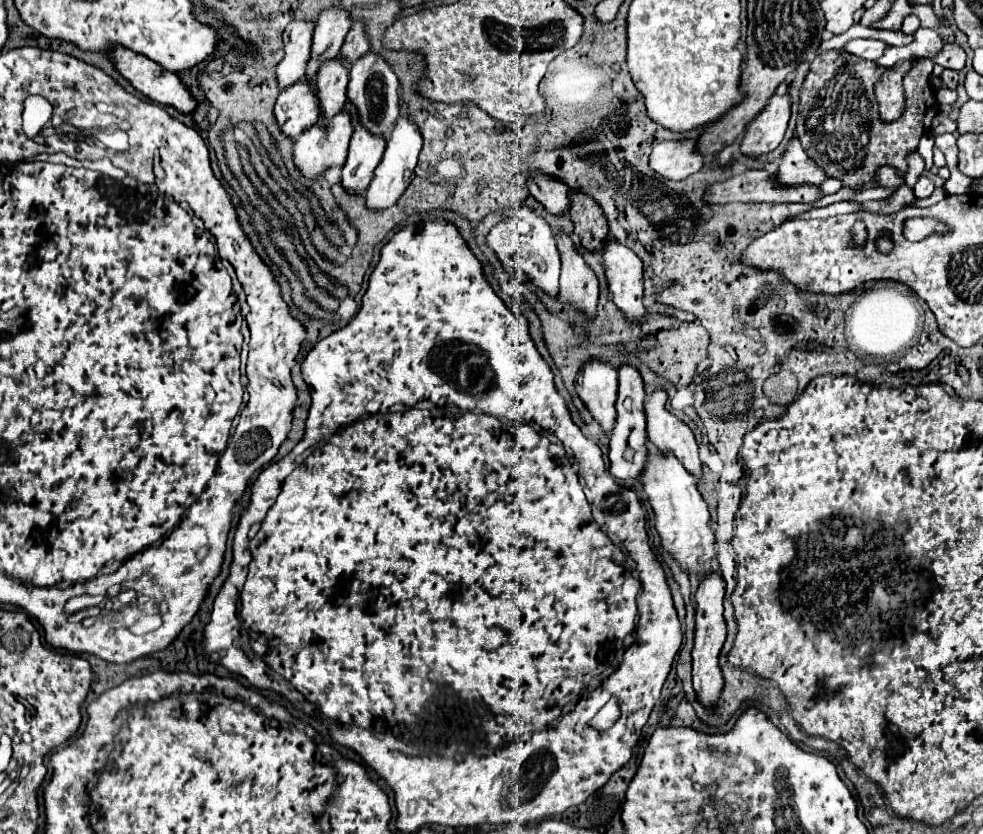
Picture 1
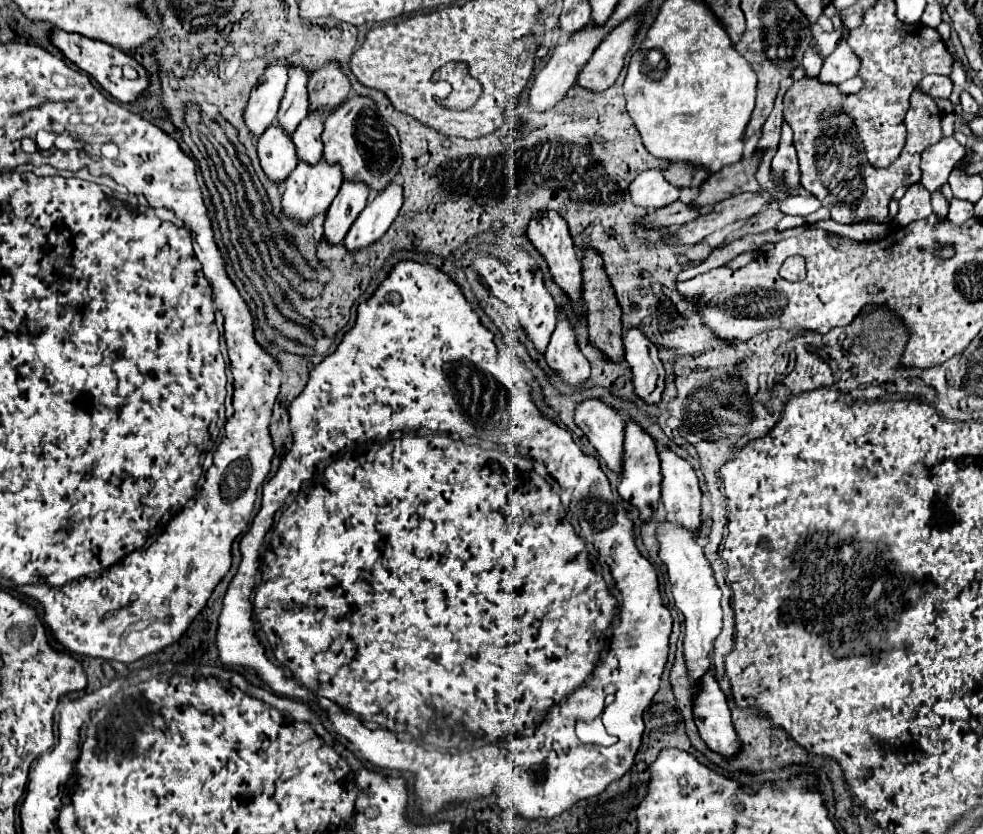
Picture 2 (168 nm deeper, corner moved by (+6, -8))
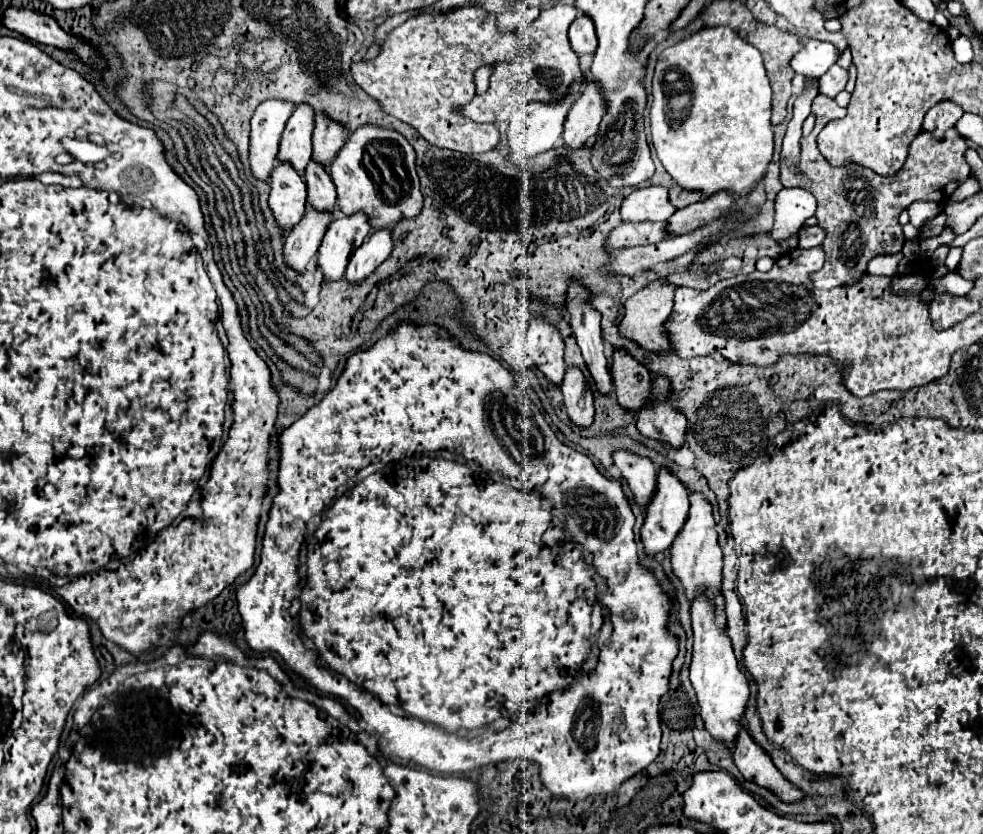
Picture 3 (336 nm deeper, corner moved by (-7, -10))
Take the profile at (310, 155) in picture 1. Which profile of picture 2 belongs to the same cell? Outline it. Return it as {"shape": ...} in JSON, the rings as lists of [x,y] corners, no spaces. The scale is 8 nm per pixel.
{"shape":[[[321,160],[319,166],[309,166],[309,162],[299,162],[297,168],[287,176],[287,182],[285,182],[285,192],[281,200],[283,212],[295,218],[297,222],[311,220],[317,212],[323,212],[329,208],[329,204],[333,202],[333,198],[337,196],[341,188],[341,182],[343,182],[343,172],[335,164]]]}

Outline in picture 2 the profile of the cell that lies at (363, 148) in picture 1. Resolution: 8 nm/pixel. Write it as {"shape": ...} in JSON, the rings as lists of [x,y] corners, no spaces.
{"shape":[[[343,182],[339,194],[331,202],[325,220],[325,238],[337,244],[345,238],[351,224],[357,220],[359,212],[365,208],[371,188],[365,182]]]}

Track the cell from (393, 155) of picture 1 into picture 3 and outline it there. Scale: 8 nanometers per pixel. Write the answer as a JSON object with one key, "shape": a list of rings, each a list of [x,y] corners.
{"shape":[[[390,230],[372,232],[364,240],[364,244],[352,254],[350,264],[346,268],[346,280],[350,284],[358,284],[366,280],[390,256],[390,252],[392,252]]]}

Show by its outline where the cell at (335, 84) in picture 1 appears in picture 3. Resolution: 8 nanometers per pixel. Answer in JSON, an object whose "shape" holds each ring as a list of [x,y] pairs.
{"shape":[[[314,160],[308,164],[306,168],[306,206],[316,208],[318,212],[336,212],[336,188],[332,184],[332,178],[328,176],[328,172],[316,164]]]}

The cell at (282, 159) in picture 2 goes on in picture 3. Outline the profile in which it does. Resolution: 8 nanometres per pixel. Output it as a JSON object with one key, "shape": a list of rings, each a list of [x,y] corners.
{"shape":[[[278,164],[270,176],[270,198],[268,198],[268,206],[274,214],[276,226],[282,230],[282,234],[288,234],[304,216],[306,210],[306,184],[304,180],[300,180],[300,176],[294,172],[294,168],[290,164]]]}

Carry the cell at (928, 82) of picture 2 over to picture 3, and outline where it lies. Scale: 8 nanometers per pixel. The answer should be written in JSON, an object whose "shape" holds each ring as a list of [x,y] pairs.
{"shape":[[[944,100],[940,104],[936,104],[934,108],[928,110],[926,118],[924,118],[924,126],[922,126],[922,132],[932,132],[936,136],[936,140],[942,140],[944,138],[944,132],[948,128],[952,128],[958,118],[962,116],[962,108],[958,104],[952,104],[950,100]]]}

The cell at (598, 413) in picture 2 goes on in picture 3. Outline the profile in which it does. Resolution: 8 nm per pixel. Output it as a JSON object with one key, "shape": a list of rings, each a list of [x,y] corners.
{"shape":[[[616,452],[614,464],[620,470],[622,478],[628,482],[634,502],[642,508],[652,500],[652,492],[656,490],[656,468],[648,458],[640,458],[630,452]]]}

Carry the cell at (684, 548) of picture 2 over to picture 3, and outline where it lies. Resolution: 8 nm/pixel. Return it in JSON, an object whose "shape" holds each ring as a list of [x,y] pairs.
{"shape":[[[698,596],[698,600],[692,602],[690,614],[692,614],[692,632],[694,632],[690,682],[698,696],[700,716],[704,720],[704,726],[710,732],[710,736],[714,740],[726,744],[730,750],[734,750],[734,742],[744,726],[742,718],[744,718],[744,712],[746,712],[746,706],[750,700],[748,680],[738,668],[728,634],[722,634],[722,630],[716,626],[716,610],[708,602],[708,598]]]}

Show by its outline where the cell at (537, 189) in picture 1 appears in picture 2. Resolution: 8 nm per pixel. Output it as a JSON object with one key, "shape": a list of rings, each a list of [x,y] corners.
{"shape":[[[545,210],[539,216],[533,216],[527,228],[527,236],[533,242],[533,246],[545,256],[551,274],[561,290],[569,294],[569,298],[575,302],[575,310],[581,312],[581,264],[575,254],[575,244],[571,242],[571,234],[567,230],[567,222],[563,222],[561,214],[555,214],[555,210]]]}

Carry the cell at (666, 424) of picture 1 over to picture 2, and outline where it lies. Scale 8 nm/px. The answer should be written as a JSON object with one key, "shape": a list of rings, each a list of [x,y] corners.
{"shape":[[[667,446],[659,452],[659,460],[663,476],[661,500],[665,504],[667,520],[675,520],[697,532],[701,524],[701,490],[693,466]]]}

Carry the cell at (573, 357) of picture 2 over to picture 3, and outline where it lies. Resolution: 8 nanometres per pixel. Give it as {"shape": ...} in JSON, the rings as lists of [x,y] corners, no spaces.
{"shape":[[[568,368],[560,390],[564,394],[564,406],[570,422],[580,428],[590,428],[594,422],[594,398],[584,374],[578,368]]]}

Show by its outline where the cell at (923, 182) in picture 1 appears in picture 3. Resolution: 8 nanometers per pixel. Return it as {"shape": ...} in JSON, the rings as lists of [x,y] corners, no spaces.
{"shape":[[[914,202],[912,208],[908,208],[910,224],[922,226],[928,220],[936,218],[940,212],[942,212],[942,204],[938,204],[938,202]]]}

